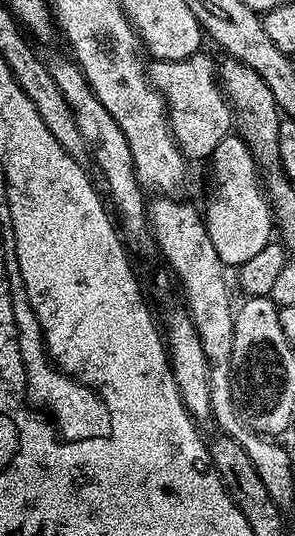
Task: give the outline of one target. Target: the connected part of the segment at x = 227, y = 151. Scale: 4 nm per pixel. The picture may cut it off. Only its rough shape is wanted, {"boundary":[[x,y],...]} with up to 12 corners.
{"boundary":[[237,133],[210,153],[206,231],[227,268],[272,241],[274,212]]}

